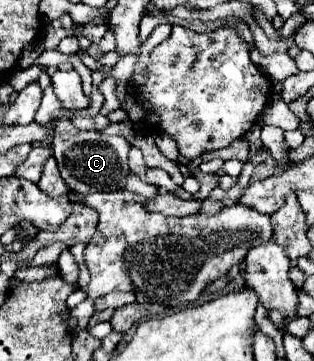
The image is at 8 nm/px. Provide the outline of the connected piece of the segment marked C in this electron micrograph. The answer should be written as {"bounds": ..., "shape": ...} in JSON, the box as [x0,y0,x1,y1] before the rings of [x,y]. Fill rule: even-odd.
{"bounds":[51,121,129,193],"shape":[[[57,121],[55,139],[51,143],[53,155],[57,159],[61,177],[71,191],[77,193],[97,193],[97,191],[119,191],[129,177],[129,141],[123,137],[109,137],[99,131],[81,131],[71,121]]]}

